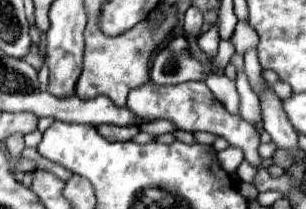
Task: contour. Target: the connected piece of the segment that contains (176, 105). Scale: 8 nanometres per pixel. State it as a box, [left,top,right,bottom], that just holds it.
[126,81,260,167]

